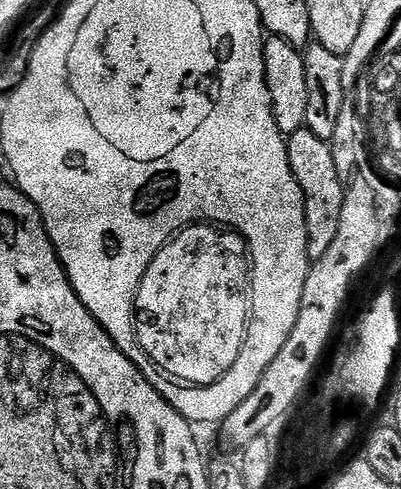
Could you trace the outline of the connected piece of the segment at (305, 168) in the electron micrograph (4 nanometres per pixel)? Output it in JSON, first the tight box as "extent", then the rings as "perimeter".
{"extent":[287,129,346,260],"perimeter":[[[302,129],[287,135],[288,159],[302,188],[304,207],[306,208],[306,236],[308,237],[308,256],[315,260],[326,256],[334,236],[338,236],[338,220],[342,220],[342,200],[346,189],[345,179],[340,177],[339,169],[334,164],[334,152],[330,142],[324,142],[314,132]]]}

